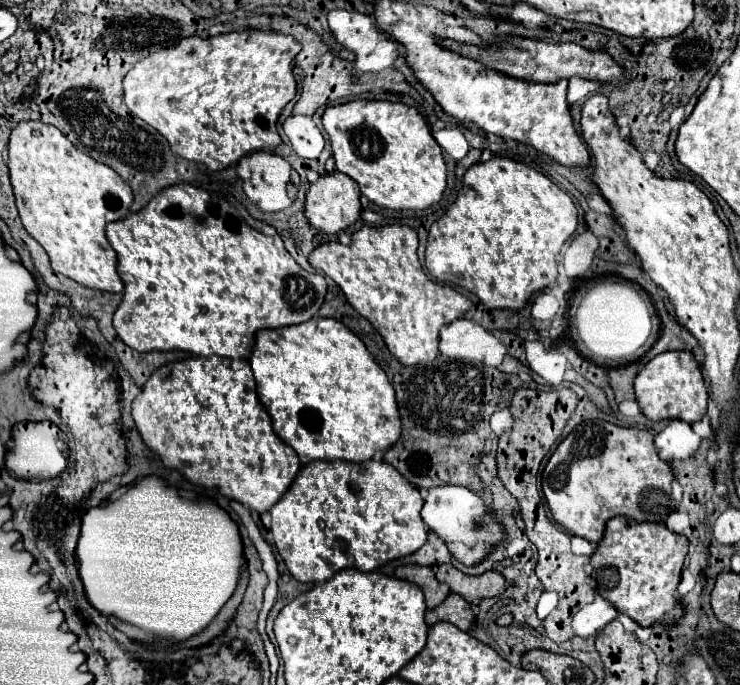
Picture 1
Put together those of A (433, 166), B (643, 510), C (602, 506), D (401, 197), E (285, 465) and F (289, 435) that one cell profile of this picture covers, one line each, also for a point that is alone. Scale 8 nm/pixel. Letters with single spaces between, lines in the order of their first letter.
A D
B C
E
F

